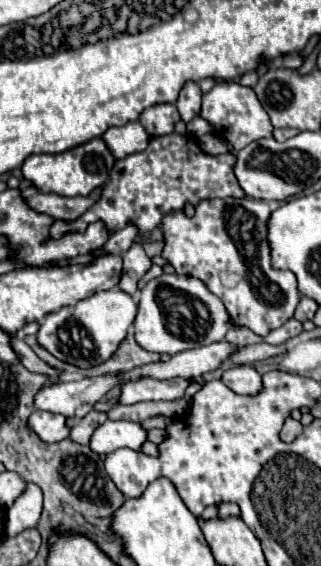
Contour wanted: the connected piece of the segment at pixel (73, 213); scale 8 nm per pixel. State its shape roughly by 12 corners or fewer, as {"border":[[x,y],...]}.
{"border":[[27,180],[19,190],[37,212],[75,220],[99,200],[103,186],[89,196],[41,194]]}

